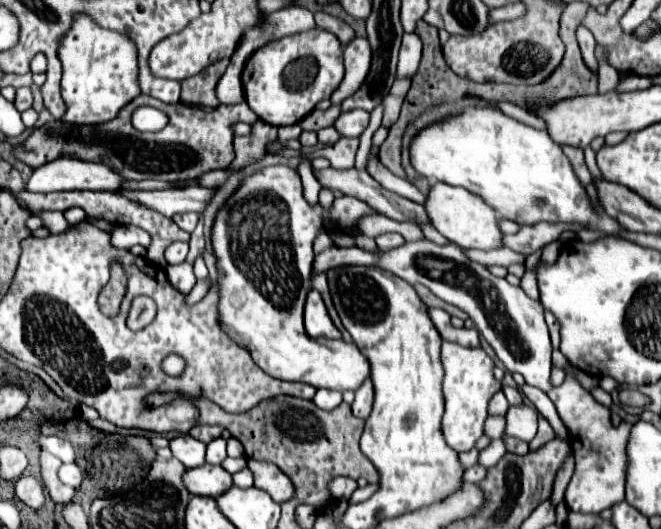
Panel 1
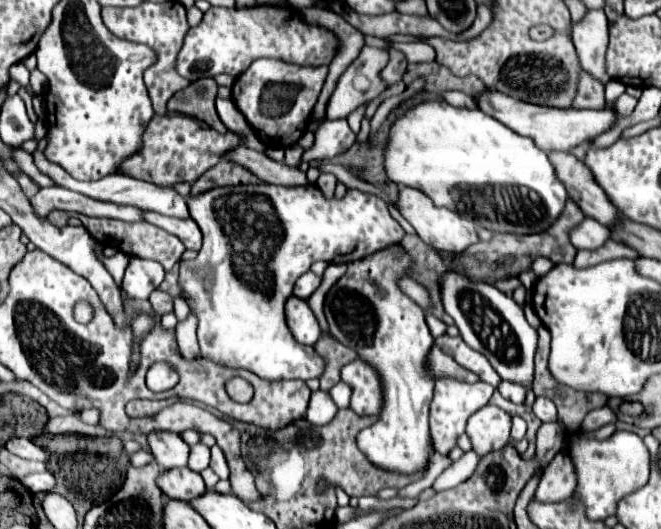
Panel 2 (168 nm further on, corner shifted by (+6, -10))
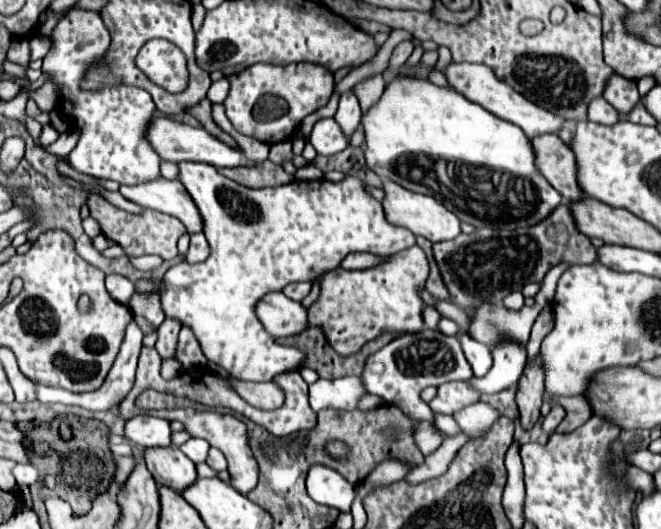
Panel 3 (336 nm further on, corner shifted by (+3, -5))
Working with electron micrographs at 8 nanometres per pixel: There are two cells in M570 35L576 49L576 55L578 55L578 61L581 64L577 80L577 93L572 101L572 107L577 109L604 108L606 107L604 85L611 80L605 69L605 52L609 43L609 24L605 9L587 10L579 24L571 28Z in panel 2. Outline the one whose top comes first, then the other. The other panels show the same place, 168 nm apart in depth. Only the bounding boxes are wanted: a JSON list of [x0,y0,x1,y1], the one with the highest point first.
[[570,9,611,85],[572,69,606,109]]

